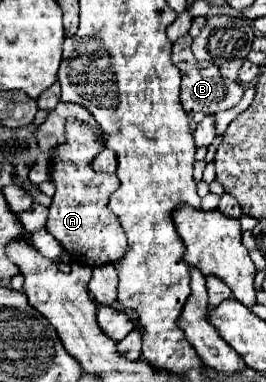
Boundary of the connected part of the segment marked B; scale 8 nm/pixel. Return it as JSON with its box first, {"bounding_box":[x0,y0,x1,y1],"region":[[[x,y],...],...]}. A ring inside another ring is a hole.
{"bounding_box":[172,39,244,113],"region":[[[186,39],[186,41],[180,43],[180,45],[174,43],[174,47],[172,47],[172,61],[182,71],[180,101],[182,101],[184,111],[188,111],[188,113],[196,113],[196,111],[202,111],[202,113],[218,113],[218,111],[224,111],[224,109],[230,109],[230,107],[238,105],[240,99],[242,99],[242,95],[244,95],[244,87],[238,81],[234,83],[230,79],[224,79],[218,65],[202,63],[198,59],[194,59],[194,55],[190,51],[190,39]]]}

